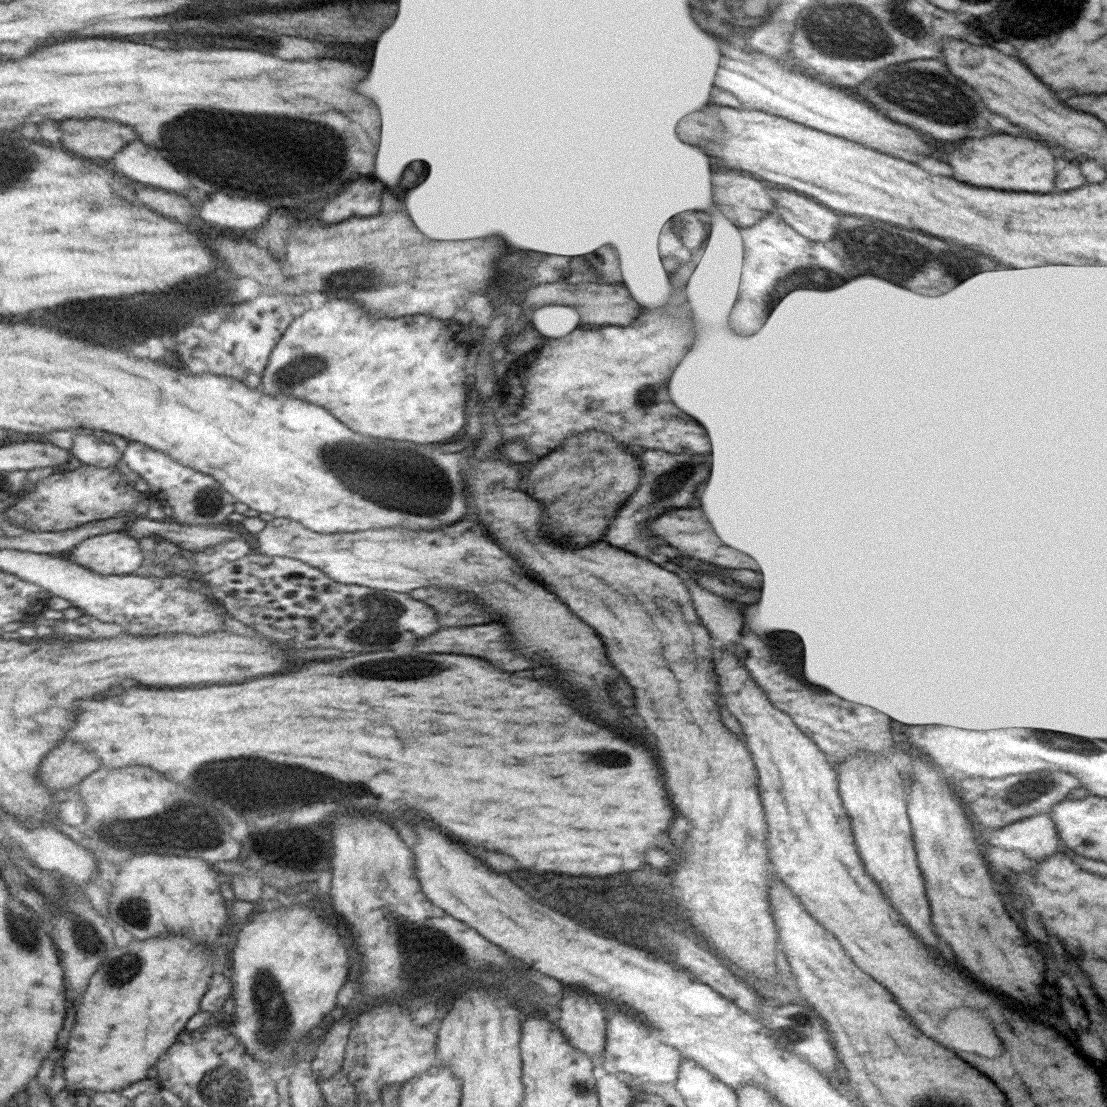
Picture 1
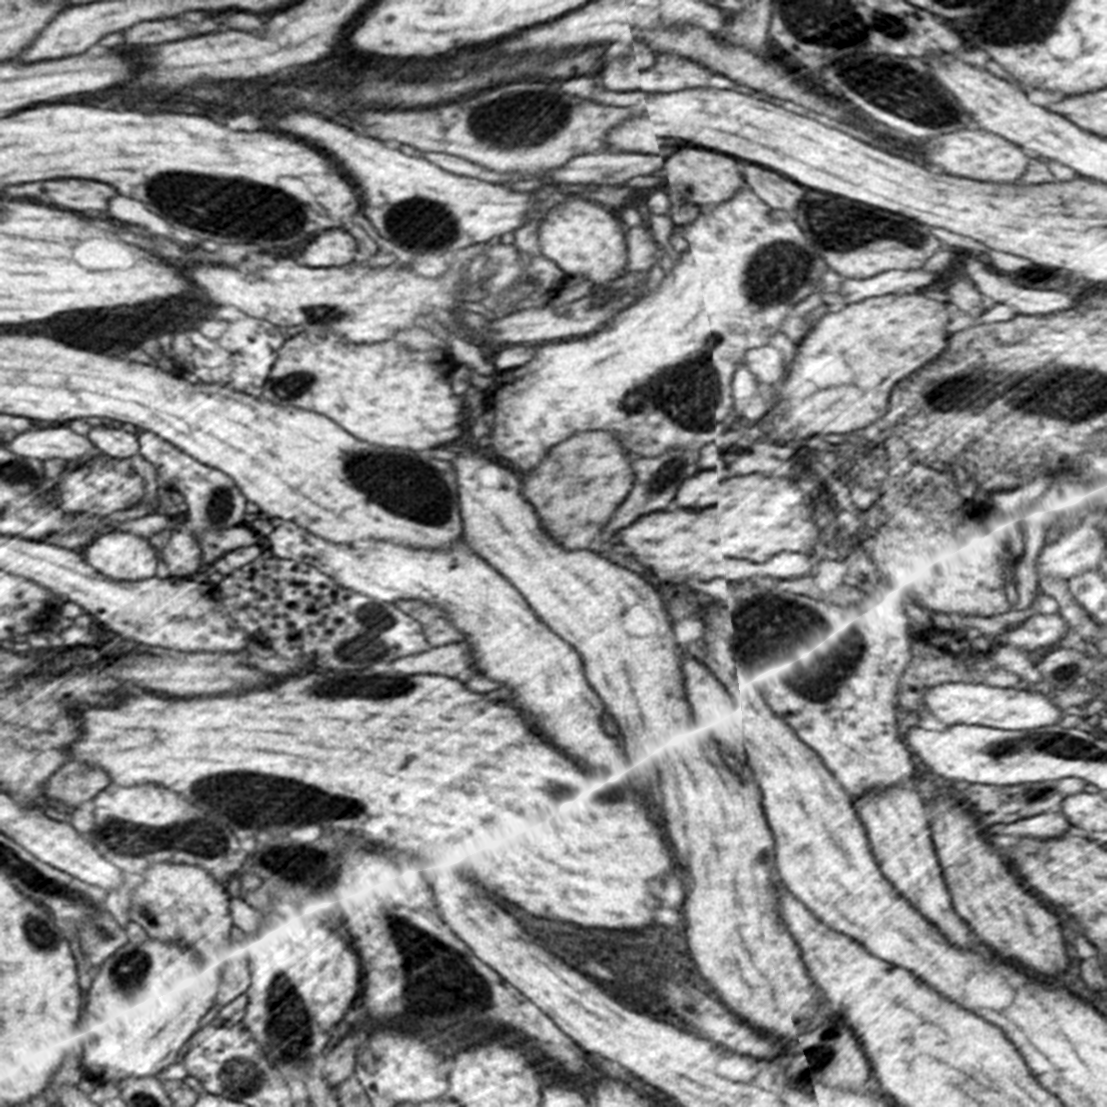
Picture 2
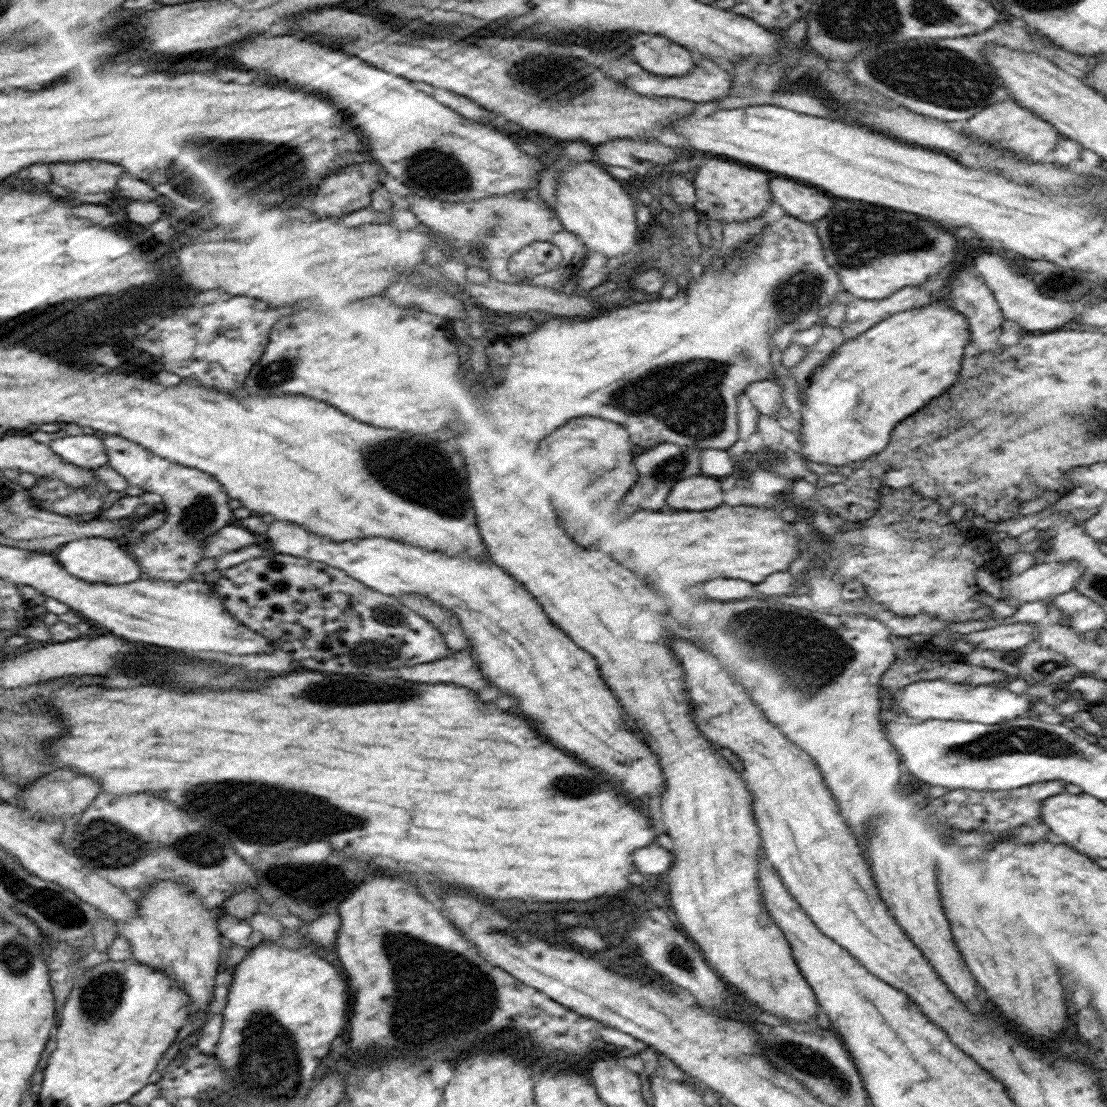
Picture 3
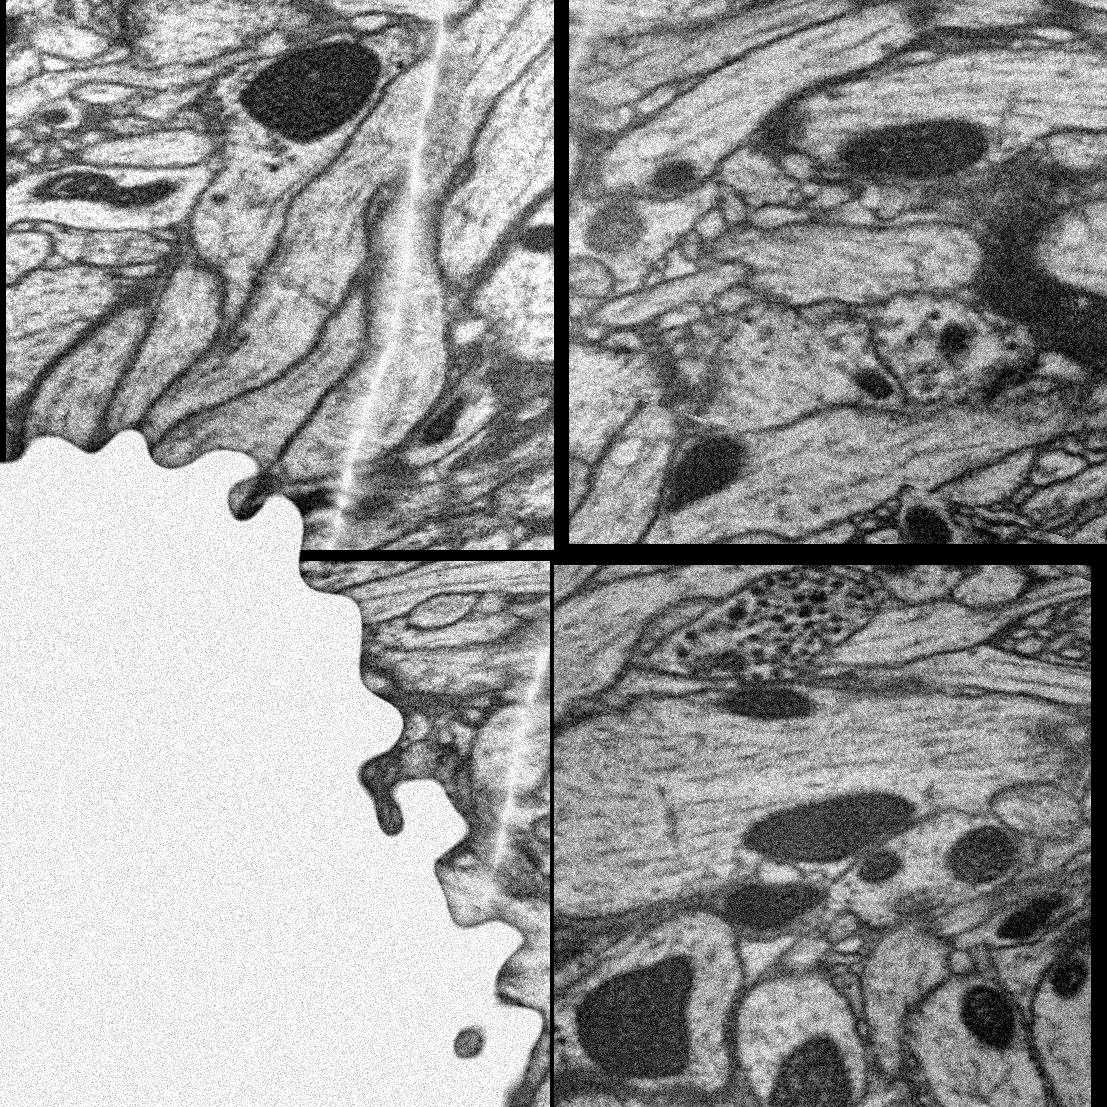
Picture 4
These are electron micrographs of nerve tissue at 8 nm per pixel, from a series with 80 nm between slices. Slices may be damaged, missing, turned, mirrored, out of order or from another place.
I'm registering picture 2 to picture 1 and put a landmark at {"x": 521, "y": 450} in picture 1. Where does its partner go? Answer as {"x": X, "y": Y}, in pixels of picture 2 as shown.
{"x": 517, "y": 458}

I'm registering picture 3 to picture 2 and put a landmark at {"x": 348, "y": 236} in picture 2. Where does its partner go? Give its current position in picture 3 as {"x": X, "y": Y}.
{"x": 358, "y": 183}

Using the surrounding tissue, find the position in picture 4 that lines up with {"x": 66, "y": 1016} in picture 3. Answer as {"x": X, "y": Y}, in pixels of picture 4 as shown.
{"x": 1019, "y": 1023}

